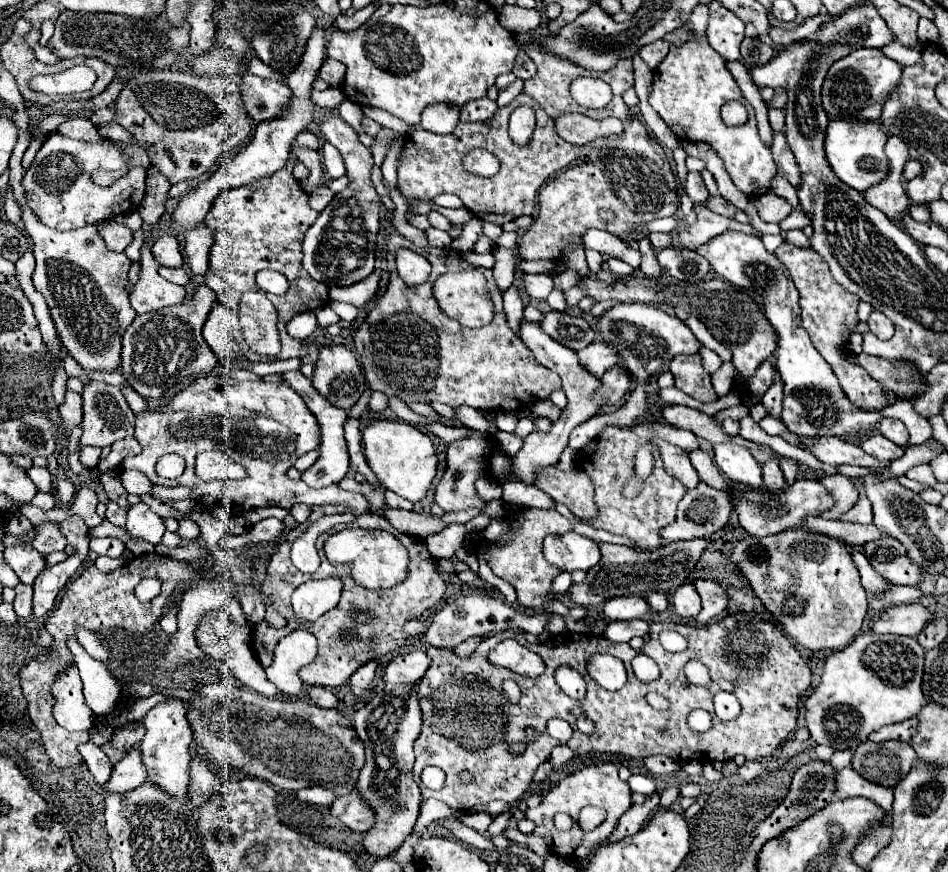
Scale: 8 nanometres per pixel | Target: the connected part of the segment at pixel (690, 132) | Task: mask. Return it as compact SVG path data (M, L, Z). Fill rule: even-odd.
M688 30L688 40L680 46L670 44L668 56L654 72L650 106L660 114L660 118L672 128L676 136L690 142L706 142L724 160L724 166L734 182L734 186L746 196L760 196L770 192L770 182L776 176L776 164L772 160L770 148L760 140L754 108L750 108L736 80L722 56L708 44L706 36L694 36ZM738 100L748 110L748 122L744 126L726 126L720 118L722 104Z

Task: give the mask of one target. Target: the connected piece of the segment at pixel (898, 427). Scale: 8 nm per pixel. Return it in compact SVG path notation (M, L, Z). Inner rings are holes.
M882 418L878 430L880 430L882 436L886 436L888 440L892 440L892 442L898 444L898 446L906 446L906 444L908 444L908 430L906 430L906 426L904 426L900 420L896 420L896 418Z

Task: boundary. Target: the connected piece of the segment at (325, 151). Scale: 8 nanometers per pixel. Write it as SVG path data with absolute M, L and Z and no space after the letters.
M324 142L324 146L322 146L322 164L324 164L324 170L330 178L340 178L346 174L342 154L330 142Z

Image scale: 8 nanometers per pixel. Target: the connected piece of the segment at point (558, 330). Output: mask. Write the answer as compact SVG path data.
M554 310L544 316L542 330L572 350L586 348L596 338L588 320L574 318L574 316L568 316L566 312L554 312Z

